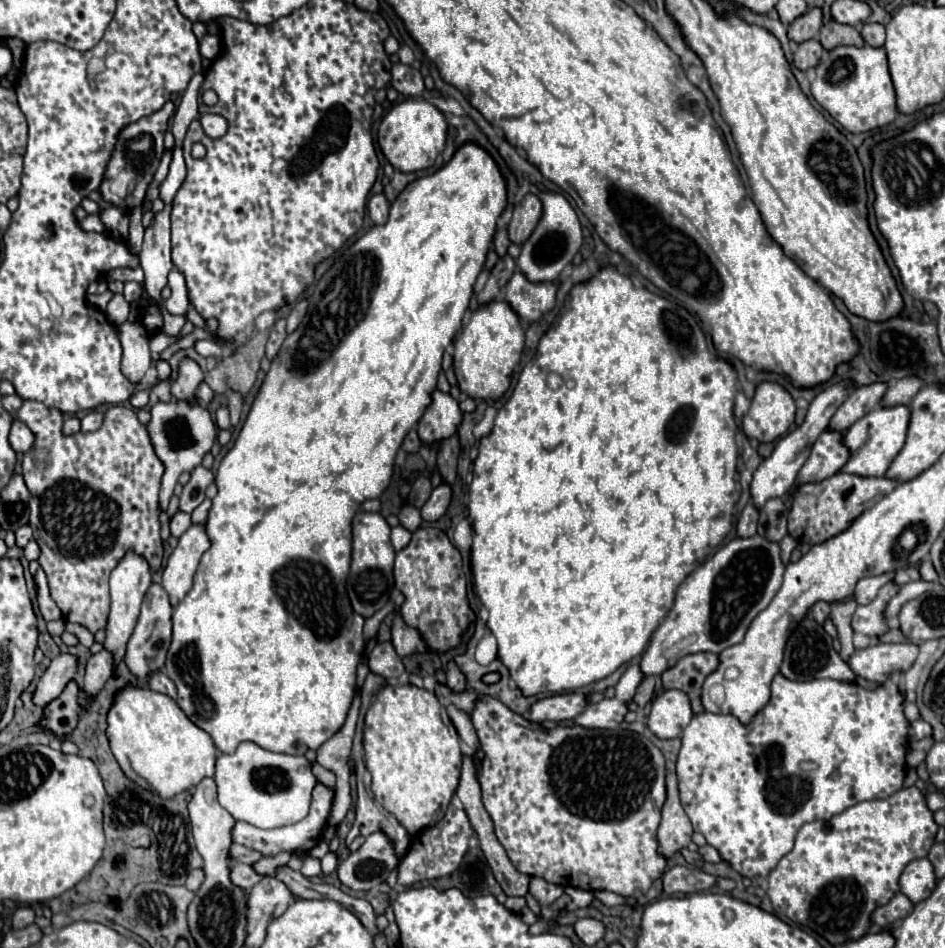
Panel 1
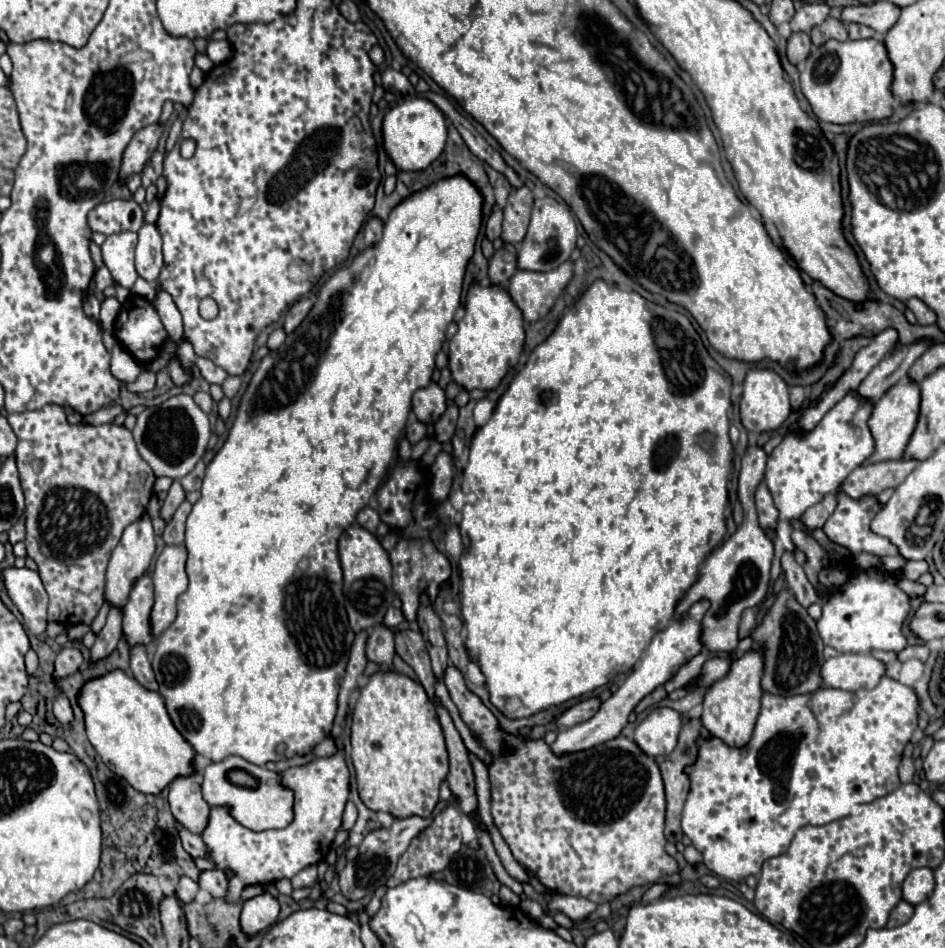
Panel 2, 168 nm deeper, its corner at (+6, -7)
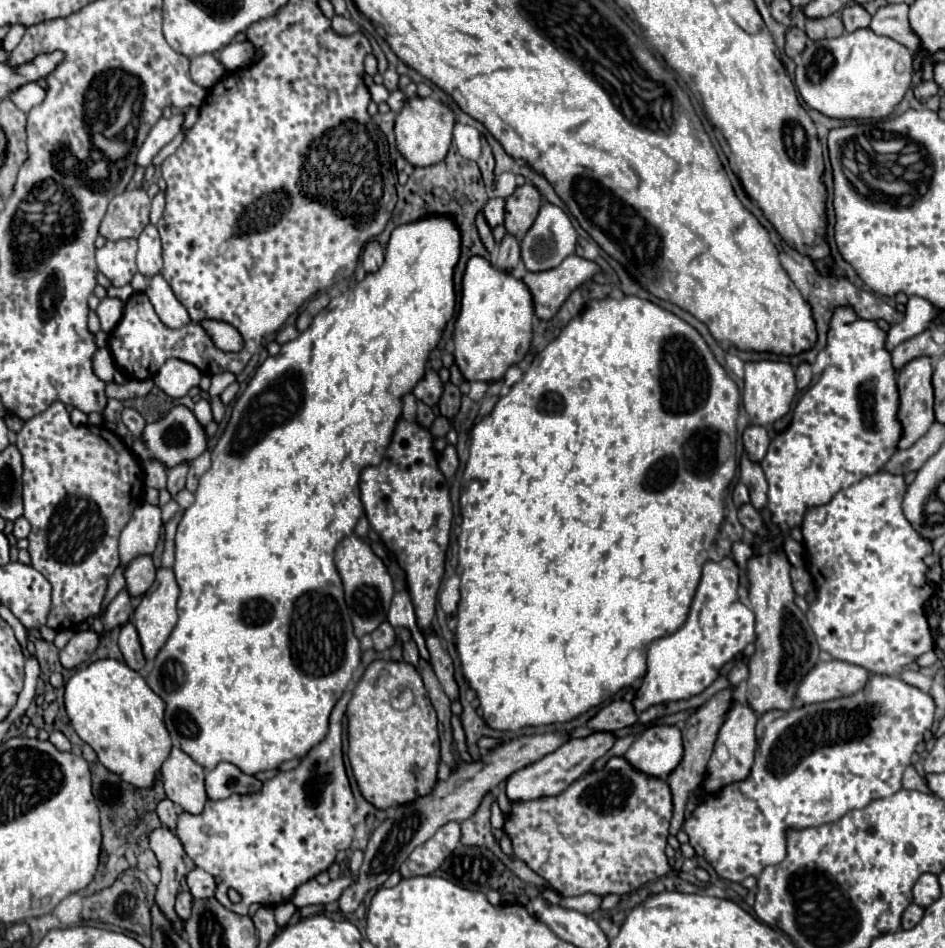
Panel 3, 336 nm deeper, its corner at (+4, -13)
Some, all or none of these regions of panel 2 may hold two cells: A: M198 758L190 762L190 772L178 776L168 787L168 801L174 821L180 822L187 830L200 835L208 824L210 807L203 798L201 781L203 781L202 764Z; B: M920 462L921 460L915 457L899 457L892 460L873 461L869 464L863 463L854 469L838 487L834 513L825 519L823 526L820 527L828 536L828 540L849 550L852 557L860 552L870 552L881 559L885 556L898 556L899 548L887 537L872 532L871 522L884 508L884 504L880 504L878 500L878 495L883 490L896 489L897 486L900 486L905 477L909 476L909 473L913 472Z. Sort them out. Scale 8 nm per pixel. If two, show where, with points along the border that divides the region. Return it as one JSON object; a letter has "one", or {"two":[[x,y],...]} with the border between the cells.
{"A":"one","B":{"two":[[837,492],[844,491],[854,498],[867,494],[877,495]]}}

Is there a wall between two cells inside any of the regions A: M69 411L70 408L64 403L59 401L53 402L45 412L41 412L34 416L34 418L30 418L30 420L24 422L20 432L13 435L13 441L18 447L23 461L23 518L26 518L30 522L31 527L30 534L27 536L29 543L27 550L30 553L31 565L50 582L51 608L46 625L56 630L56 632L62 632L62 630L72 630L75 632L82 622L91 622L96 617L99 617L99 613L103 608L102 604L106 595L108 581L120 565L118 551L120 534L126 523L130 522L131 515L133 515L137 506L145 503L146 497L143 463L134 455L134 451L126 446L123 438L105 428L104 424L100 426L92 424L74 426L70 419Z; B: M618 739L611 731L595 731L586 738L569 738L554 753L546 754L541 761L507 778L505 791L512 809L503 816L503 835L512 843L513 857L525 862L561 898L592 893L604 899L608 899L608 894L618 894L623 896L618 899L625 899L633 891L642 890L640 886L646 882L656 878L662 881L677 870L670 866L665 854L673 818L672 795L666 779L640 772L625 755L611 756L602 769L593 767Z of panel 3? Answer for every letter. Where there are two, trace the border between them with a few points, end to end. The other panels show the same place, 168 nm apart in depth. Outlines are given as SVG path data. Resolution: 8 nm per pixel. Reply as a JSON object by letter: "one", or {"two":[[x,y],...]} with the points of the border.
{"A":"one","B":{"two":[[592,767],[553,796],[541,796],[535,800],[511,802]]}}

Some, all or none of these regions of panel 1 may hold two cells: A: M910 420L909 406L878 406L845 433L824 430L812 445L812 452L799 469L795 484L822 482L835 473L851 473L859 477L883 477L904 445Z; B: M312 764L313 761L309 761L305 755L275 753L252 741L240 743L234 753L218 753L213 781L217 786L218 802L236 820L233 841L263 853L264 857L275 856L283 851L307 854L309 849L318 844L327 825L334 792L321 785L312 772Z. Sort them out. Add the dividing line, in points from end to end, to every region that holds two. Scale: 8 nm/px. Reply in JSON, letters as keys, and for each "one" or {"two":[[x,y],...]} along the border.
{"A":{"two":[[843,433],[842,443],[847,449],[848,455],[847,460],[839,468],[839,471]]},"B":{"two":[[319,782],[311,792],[307,813],[293,824],[266,829],[243,820],[236,822]]}}

